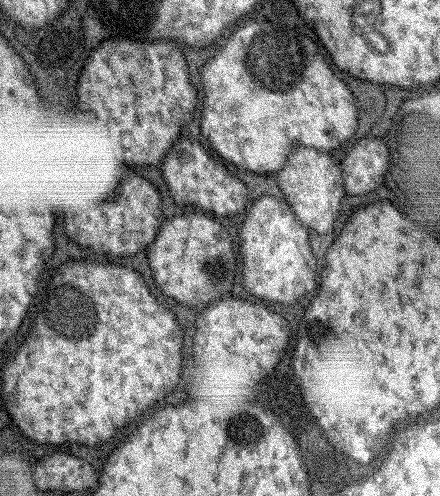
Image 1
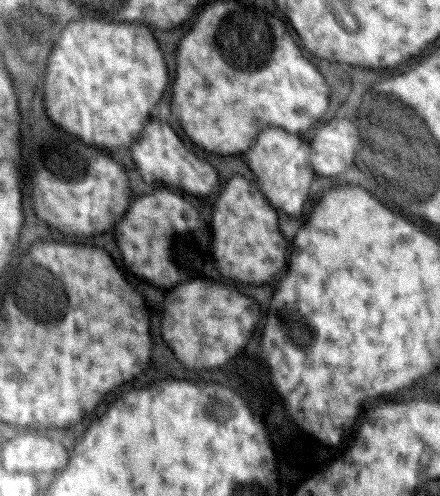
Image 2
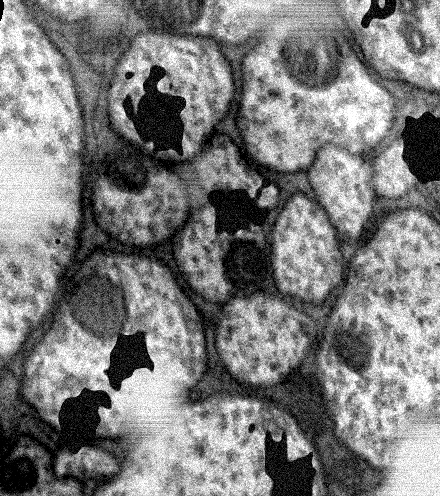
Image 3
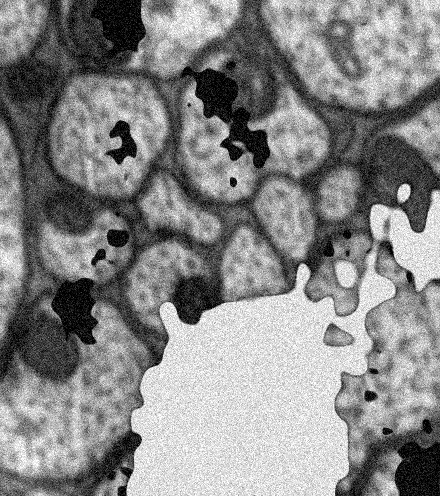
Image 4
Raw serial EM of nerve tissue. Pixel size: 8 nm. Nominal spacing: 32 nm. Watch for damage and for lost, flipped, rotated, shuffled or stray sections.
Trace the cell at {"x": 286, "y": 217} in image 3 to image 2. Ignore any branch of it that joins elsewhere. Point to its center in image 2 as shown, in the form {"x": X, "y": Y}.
{"x": 248, "y": 249}

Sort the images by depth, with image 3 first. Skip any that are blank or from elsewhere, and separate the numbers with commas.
3, 4, 2, 1

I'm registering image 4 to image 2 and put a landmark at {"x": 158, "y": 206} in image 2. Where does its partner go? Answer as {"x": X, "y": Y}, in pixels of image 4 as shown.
{"x": 163, "y": 254}

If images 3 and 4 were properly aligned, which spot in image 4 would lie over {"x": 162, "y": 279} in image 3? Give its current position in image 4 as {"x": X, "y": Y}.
{"x": 111, "y": 319}

